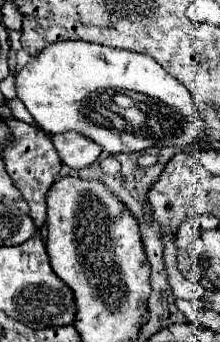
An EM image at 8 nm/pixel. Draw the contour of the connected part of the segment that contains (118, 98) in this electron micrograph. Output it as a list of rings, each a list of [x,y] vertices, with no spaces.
[[[58,41],[32,57],[22,71],[16,73],[16,95],[46,133],[76,131],[98,143],[102,151],[110,155],[144,151],[150,147],[192,145],[198,137],[204,137],[204,123],[198,117],[188,89],[166,73],[152,57],[142,53],[84,41]]]

